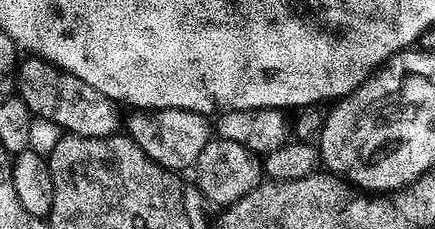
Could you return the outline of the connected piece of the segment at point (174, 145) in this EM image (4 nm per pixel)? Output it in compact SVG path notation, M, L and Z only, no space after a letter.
M133 109L130 117L123 121L123 129L129 138L155 163L165 169L182 171L196 166L203 147L211 140L211 121L204 113L182 109Z

